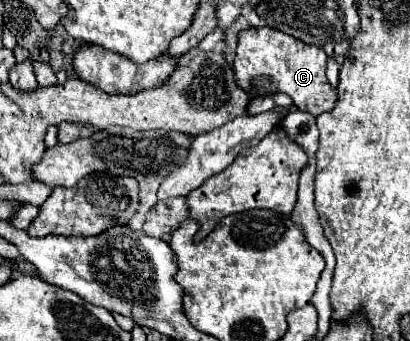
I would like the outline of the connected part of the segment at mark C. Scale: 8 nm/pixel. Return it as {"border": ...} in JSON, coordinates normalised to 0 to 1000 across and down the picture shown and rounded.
{"border":[[[612,79],[583,97],[583,132],[568,179],[573,243],[607,273],[607,284],[646,284],[666,273],[695,273],[715,290],[729,326],[783,337],[807,326],[822,296],[822,267],[793,226],[798,161],[768,132],[749,132],[700,97],[661,79]]]}

